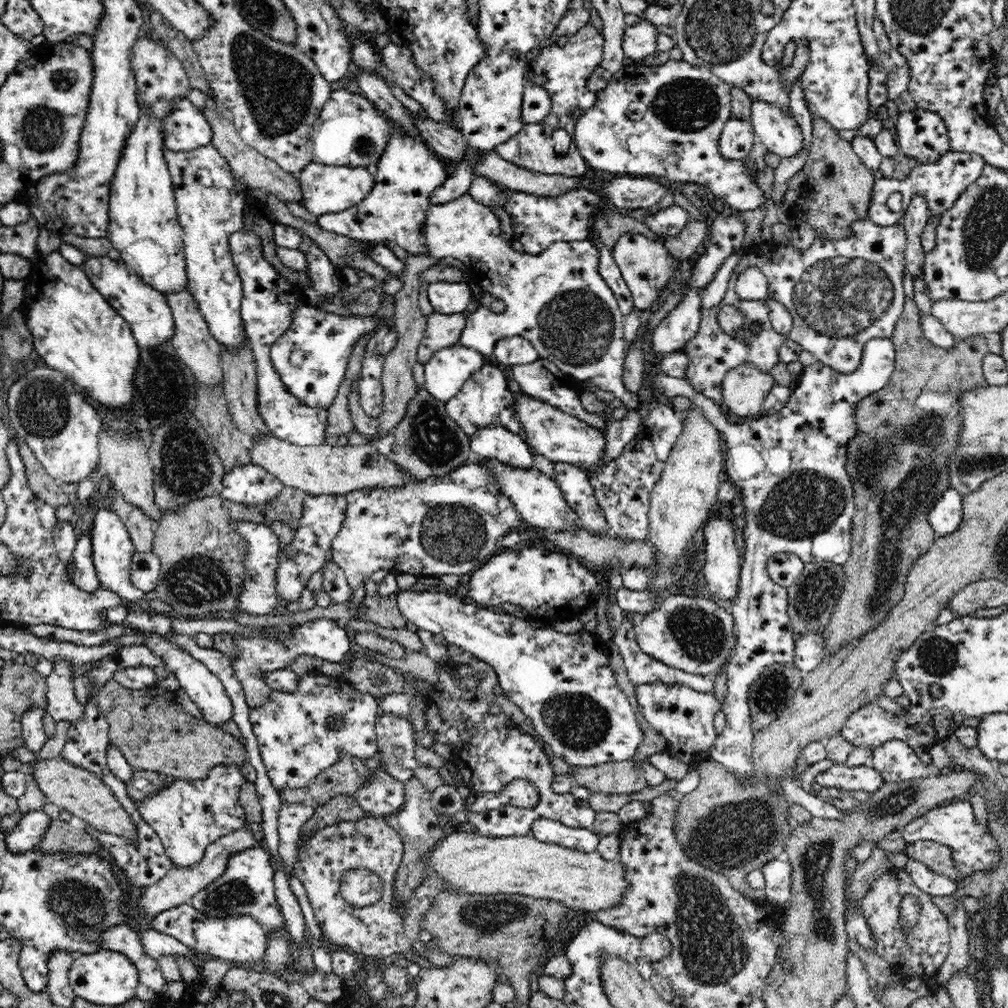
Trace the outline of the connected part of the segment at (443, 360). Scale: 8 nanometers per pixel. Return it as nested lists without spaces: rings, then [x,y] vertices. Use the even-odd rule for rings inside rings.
[[[456,345],[438,350],[424,365],[426,389],[436,400],[445,403],[462,388],[468,377],[485,366],[481,353]]]

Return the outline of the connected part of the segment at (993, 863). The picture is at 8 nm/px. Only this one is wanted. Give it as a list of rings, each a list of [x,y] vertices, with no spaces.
[[[968,799],[938,805],[923,816],[912,820],[899,831],[909,845],[920,841],[933,841],[948,848],[952,852],[954,870],[961,875],[962,880],[974,872],[994,872],[1000,862],[1001,853],[998,842],[987,829],[987,825],[976,823]]]

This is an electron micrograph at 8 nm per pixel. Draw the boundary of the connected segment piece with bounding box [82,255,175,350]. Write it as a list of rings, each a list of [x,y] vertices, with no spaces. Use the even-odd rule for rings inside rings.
[[[86,256],[82,269],[90,277],[92,285],[104,299],[127,321],[134,339],[140,348],[158,348],[175,336],[174,318],[163,293],[145,284],[139,275],[134,274],[127,264],[112,260],[108,256]]]

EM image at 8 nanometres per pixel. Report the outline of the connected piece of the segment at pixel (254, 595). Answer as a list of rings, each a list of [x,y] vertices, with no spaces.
[[[246,520],[236,521],[239,532],[242,533],[244,540],[247,541],[247,548],[250,554],[246,558],[247,569],[252,574],[252,579],[246,582],[246,590],[240,595],[240,610],[247,613],[257,614],[277,614],[285,616],[284,608],[281,606],[281,600],[276,596],[276,568],[277,553],[281,549],[282,544],[279,542],[278,535],[265,524],[256,524]]]

